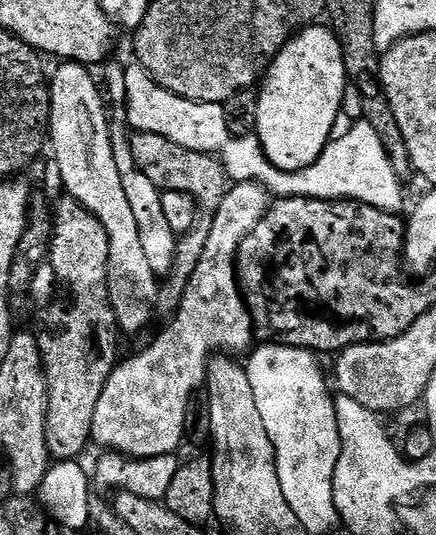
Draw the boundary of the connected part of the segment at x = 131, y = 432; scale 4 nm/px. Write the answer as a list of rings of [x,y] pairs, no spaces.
[[[236,183],[234,186],[228,187],[225,198],[221,202],[221,206],[210,217],[211,229],[205,232],[205,239],[201,249],[201,262],[197,262],[197,270],[193,270],[191,280],[187,283],[187,288],[183,291],[183,297],[179,303],[178,312],[174,313],[171,325],[148,346],[144,352],[139,352],[136,356],[131,356],[127,361],[116,363],[115,369],[111,371],[109,382],[105,382],[105,390],[101,390],[101,399],[97,402],[97,411],[93,414],[93,430],[91,431],[92,441],[97,445],[100,444],[100,449],[110,450],[112,452],[121,452],[124,456],[132,457],[136,460],[144,460],[145,458],[153,458],[161,454],[175,454],[180,450],[179,443],[184,443],[185,437],[185,410],[189,406],[191,397],[196,395],[197,390],[202,389],[207,382],[207,365],[212,356],[223,354],[239,354],[235,352],[246,353],[252,347],[251,340],[256,339],[255,329],[251,322],[251,312],[247,308],[247,304],[243,300],[243,293],[239,290],[239,277],[235,270],[235,255],[239,252],[241,242],[253,230],[253,226],[257,226],[263,221],[263,215],[267,213],[269,207],[269,193],[260,184],[256,183]]]

